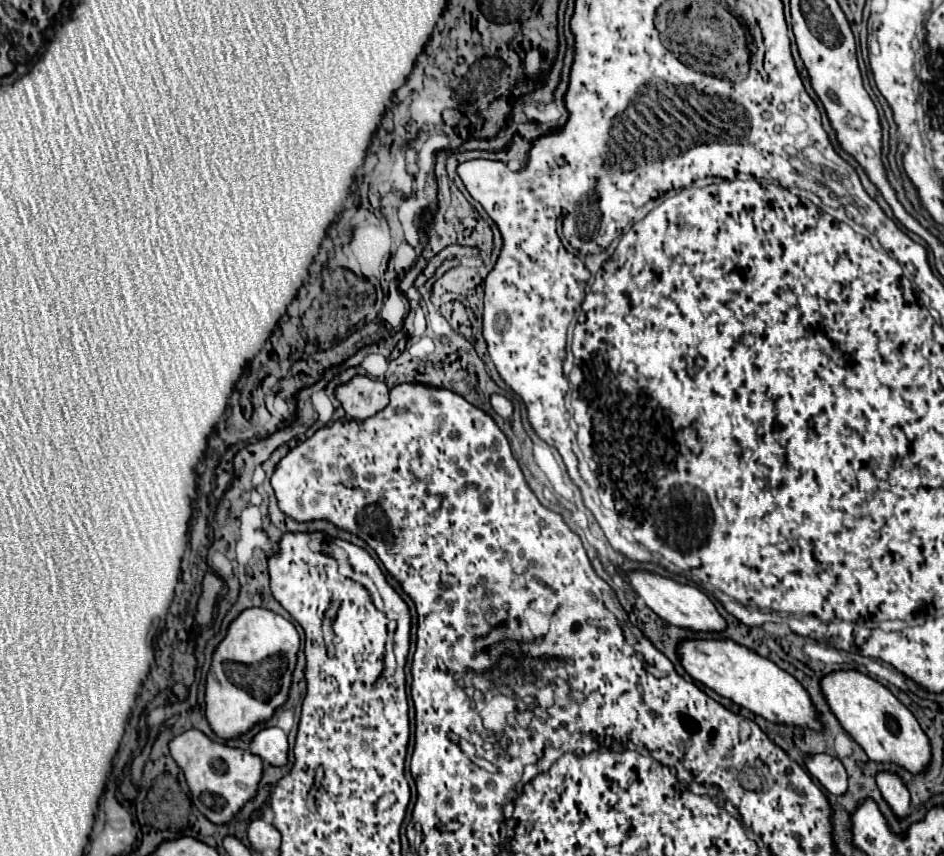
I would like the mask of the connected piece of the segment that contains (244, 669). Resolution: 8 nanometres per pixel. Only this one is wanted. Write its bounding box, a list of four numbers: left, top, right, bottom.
[205,609,301,741]

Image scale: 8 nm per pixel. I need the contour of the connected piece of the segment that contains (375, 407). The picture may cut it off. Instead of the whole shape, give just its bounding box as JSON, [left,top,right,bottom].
[335,375,389,419]

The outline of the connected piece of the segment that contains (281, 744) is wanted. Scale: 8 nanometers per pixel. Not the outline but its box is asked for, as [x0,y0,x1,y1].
[251,727,289,767]

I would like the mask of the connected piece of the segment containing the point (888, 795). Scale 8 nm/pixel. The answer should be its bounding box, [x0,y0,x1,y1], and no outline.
[877,773,911,817]

